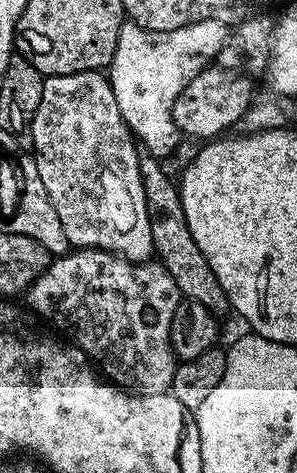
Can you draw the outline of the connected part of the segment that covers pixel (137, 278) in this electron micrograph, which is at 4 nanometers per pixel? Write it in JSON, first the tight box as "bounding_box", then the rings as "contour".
{"bounding_box":[26,249,182,395],"contour":[[[72,249],[67,255],[53,258],[47,269],[32,282],[26,298],[33,316],[45,315],[61,336],[67,337],[85,356],[95,360],[98,367],[100,362],[99,370],[104,370],[103,374],[121,388],[138,395],[171,392],[178,360],[170,345],[170,321],[174,321],[174,309],[178,309],[182,296],[178,285],[174,285],[174,277],[170,277],[160,262],[131,263],[110,251]]]}

